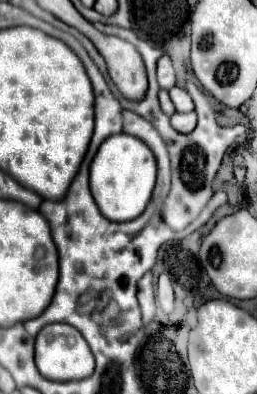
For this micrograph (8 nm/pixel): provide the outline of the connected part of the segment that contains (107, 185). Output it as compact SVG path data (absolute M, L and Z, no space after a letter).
M117 133L101 143L91 163L91 193L99 205L99 211L107 219L121 223L135 219L145 211L151 199L151 191L155 187L155 177L157 177L157 165L149 145L139 141L139 137Z

